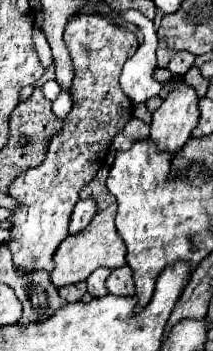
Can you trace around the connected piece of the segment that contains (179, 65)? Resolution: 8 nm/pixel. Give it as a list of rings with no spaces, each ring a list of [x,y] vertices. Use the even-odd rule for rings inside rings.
[[[177,52],[173,56],[173,60],[169,62],[167,70],[173,74],[173,76],[185,76],[189,72],[189,68],[193,66],[193,60],[195,56],[191,52]]]

